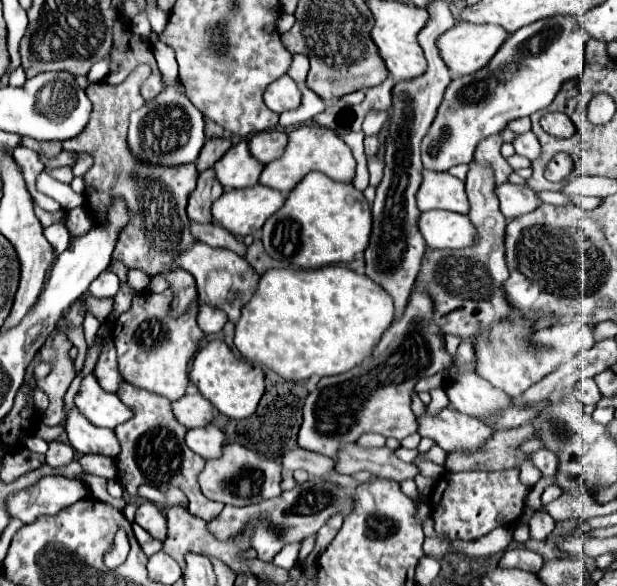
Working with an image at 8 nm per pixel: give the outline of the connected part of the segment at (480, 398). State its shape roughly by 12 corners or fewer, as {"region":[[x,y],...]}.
{"region":[[475,371],[457,373],[445,393],[457,411],[489,417],[511,397]]}

